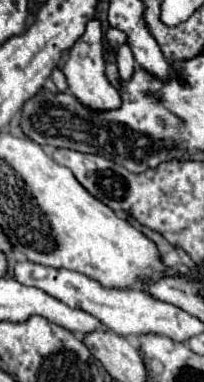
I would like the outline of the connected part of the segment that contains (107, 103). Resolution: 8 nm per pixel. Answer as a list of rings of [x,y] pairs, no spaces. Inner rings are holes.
[[[90,21],[84,35],[74,43],[70,49],[68,61],[60,67],[62,73],[66,75],[68,83],[68,93],[78,97],[84,105],[90,105],[90,109],[116,109],[120,105],[118,91],[110,85],[104,73],[104,49],[102,49],[102,29],[100,21]]]

